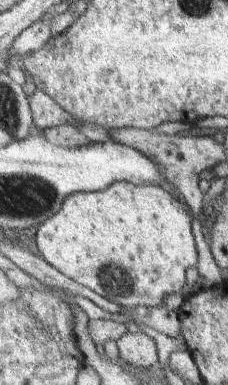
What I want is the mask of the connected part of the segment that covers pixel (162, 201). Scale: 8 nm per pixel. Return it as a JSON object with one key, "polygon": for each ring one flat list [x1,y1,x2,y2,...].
{"polygon":[[117,181,105,191,80,192,67,197,61,211,34,230,34,236,40,256,75,282,124,307,159,308,163,301,167,303,169,295,182,293,187,283,187,269,199,265,193,235,194,217,185,204,167,186]]}

